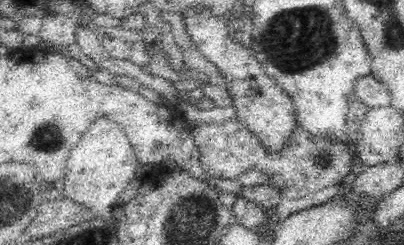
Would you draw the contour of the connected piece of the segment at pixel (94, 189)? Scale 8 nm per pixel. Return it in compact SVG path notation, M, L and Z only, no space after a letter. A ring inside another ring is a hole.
M108 116L94 120L94 123L82 134L80 141L69 153L66 179L64 179L65 199L84 204L90 211L94 211L94 218L107 221L112 210L118 205L122 191L129 181L137 178L140 162L128 137L112 123Z

